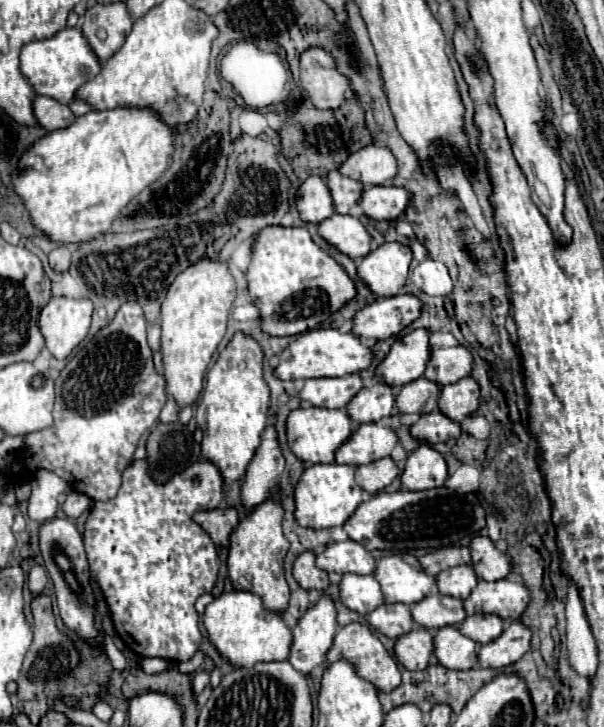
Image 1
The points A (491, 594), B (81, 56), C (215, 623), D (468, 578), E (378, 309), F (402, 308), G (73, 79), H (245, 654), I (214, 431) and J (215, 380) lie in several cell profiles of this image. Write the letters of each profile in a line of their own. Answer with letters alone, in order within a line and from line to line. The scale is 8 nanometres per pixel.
A
B G
C H
D
E F
I J

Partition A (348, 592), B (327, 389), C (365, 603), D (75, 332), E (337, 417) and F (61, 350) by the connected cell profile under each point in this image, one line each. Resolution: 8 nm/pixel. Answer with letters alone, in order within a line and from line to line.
A C
B
D F
E

